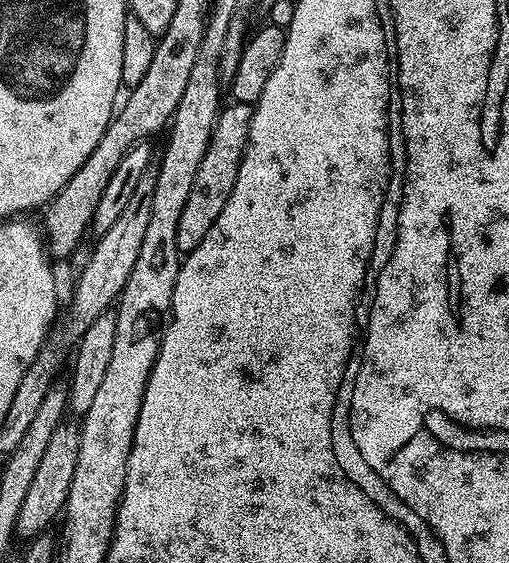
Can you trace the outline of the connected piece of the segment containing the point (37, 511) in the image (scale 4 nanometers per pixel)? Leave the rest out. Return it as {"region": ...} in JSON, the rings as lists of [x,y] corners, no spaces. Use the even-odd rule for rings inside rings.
{"region":[[[64,420],[57,432],[49,439],[41,464],[33,476],[33,484],[21,504],[21,512],[17,515],[16,535],[20,539],[30,540],[48,529],[47,525],[64,513],[69,496],[69,484],[73,484],[73,472],[77,472],[77,452],[81,448],[80,423],[75,420]],[[59,514],[59,515],[58,515]]]}

